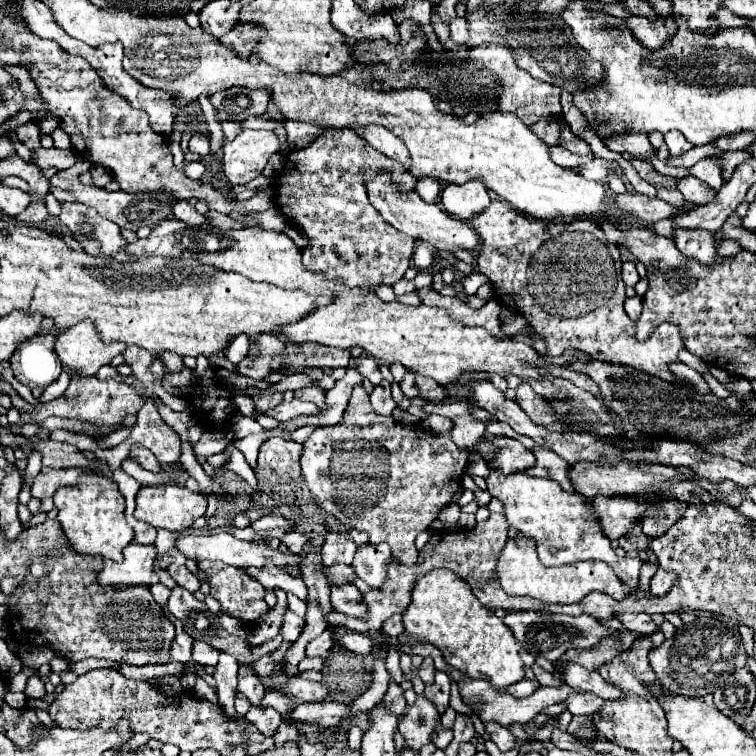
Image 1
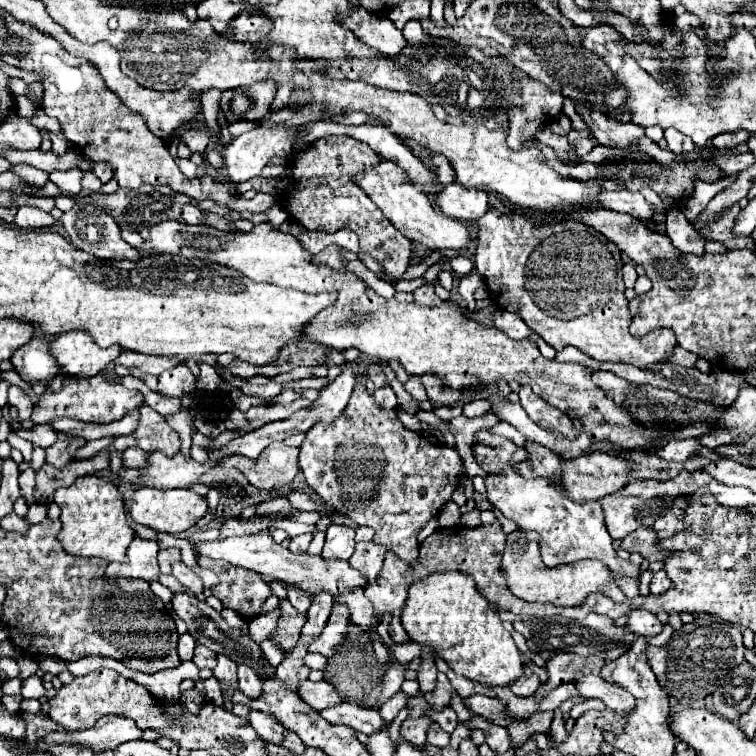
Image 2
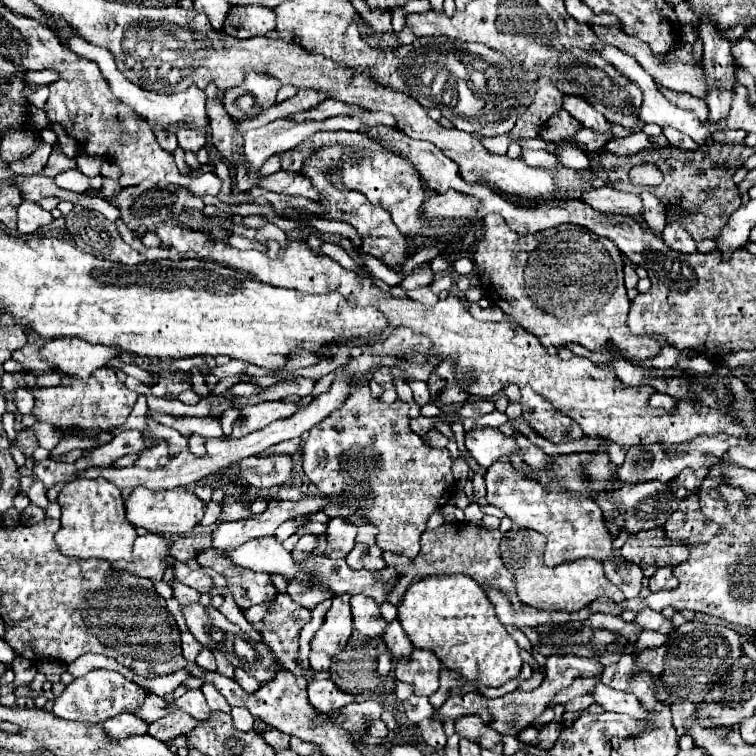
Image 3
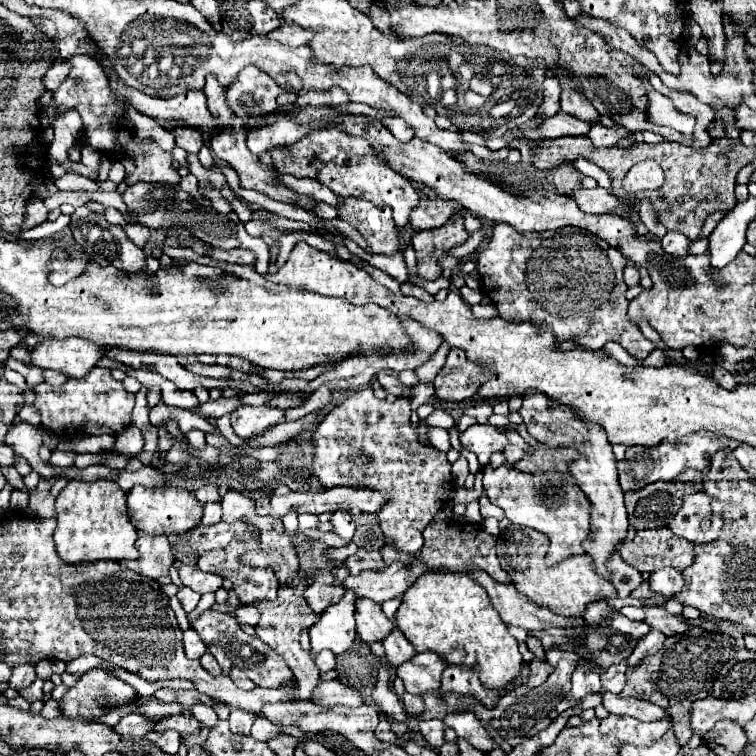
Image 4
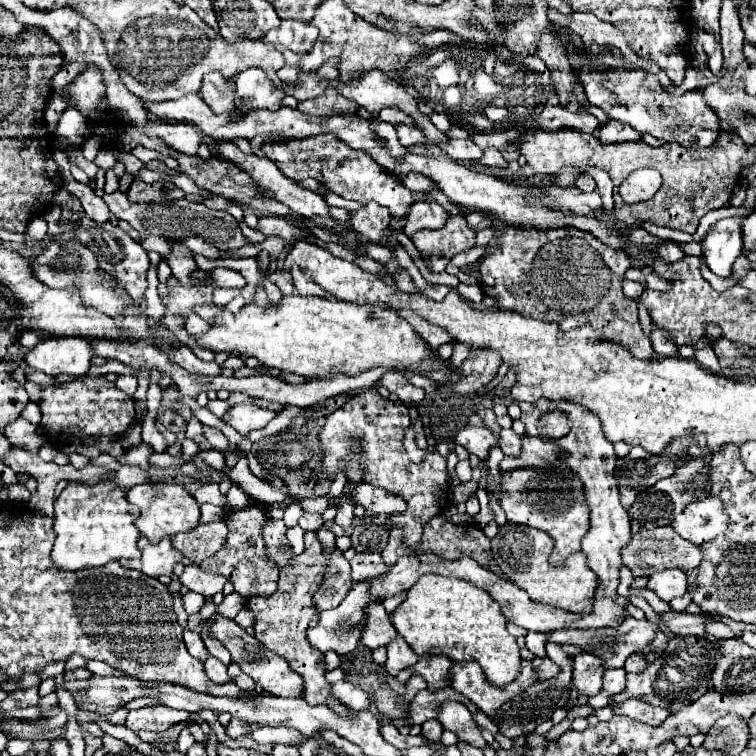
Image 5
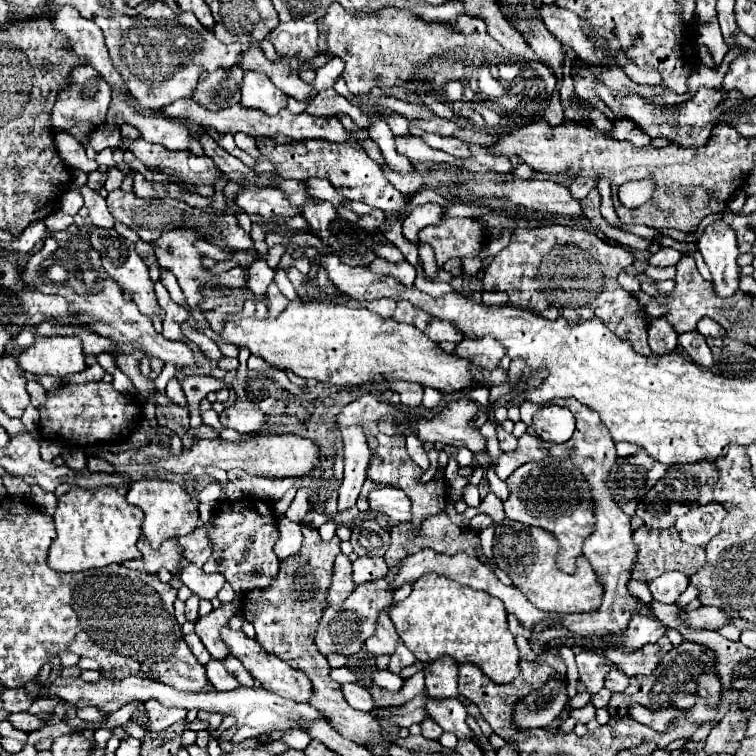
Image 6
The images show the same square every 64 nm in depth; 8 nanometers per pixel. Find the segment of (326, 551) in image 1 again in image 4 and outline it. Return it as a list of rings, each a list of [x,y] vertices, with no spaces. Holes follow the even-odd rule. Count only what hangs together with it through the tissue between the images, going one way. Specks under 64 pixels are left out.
[[[346,508],[334,512],[332,524],[334,524],[334,532],[336,532],[338,536],[342,536],[346,542],[352,540],[354,530],[356,530],[356,524],[354,524],[354,520],[352,520],[352,514],[350,514]]]

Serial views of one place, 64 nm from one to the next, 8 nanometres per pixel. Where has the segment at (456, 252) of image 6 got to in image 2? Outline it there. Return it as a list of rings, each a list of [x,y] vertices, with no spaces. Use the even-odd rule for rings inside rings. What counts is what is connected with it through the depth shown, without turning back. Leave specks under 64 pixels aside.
[[[416,278],[416,280],[398,280],[394,284],[396,292],[414,292],[416,288],[420,288],[424,284],[424,278]]]

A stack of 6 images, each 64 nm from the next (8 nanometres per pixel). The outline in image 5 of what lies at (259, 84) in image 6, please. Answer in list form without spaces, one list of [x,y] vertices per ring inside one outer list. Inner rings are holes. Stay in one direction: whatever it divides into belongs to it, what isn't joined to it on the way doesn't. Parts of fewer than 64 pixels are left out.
[[[248,68],[238,74],[236,108],[244,114],[252,112],[252,110],[260,110],[260,108],[274,112],[282,106],[284,96],[286,96],[286,92],[276,88],[264,70]]]

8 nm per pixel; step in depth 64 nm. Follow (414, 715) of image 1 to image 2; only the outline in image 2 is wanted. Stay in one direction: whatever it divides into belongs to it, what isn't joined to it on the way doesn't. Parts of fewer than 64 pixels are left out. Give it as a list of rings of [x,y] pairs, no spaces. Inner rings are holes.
[[[422,716],[422,718],[406,718],[402,728],[400,728],[400,734],[414,746],[424,746],[426,742],[426,730],[430,726],[430,718],[428,716]]]

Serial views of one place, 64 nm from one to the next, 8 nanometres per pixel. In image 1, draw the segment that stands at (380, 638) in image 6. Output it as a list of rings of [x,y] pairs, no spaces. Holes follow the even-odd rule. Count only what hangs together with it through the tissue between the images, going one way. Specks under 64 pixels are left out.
[[[354,584],[332,588],[332,608],[336,612],[342,612],[342,614],[348,614],[354,618],[366,616],[364,598],[360,596],[360,590]]]

